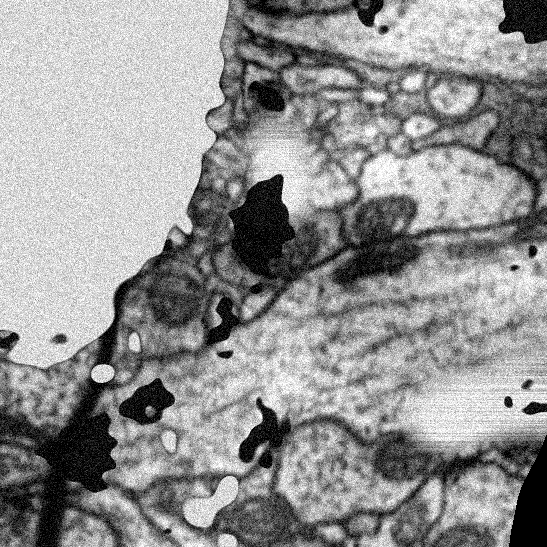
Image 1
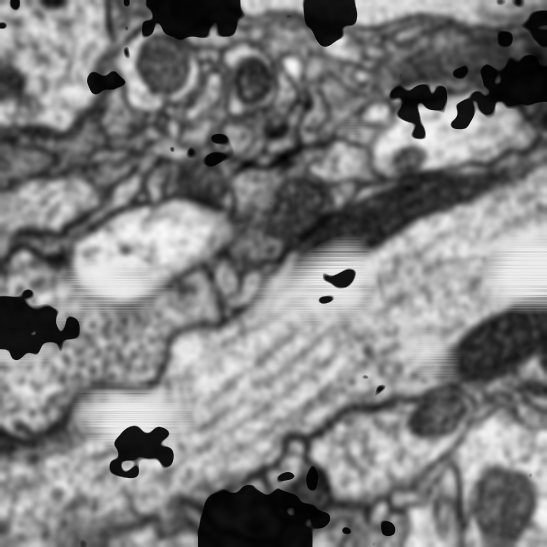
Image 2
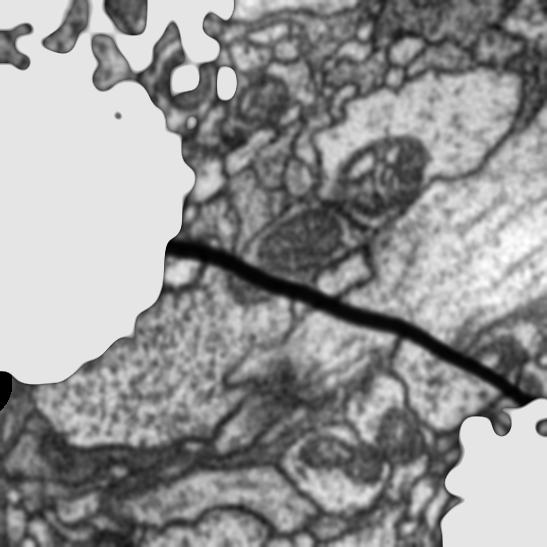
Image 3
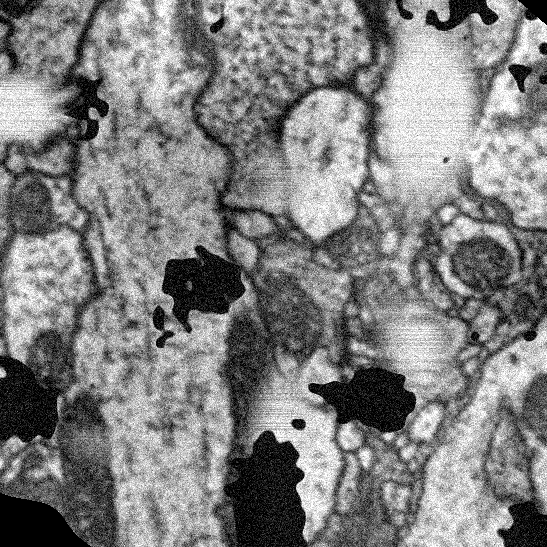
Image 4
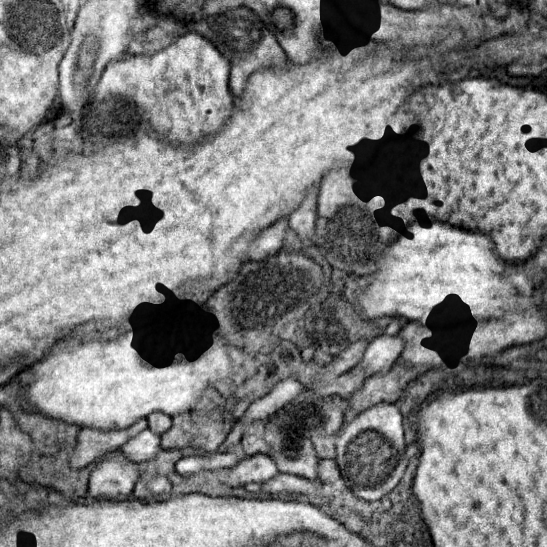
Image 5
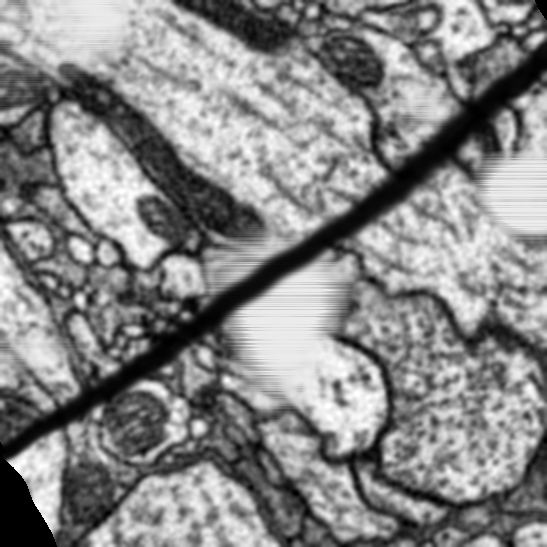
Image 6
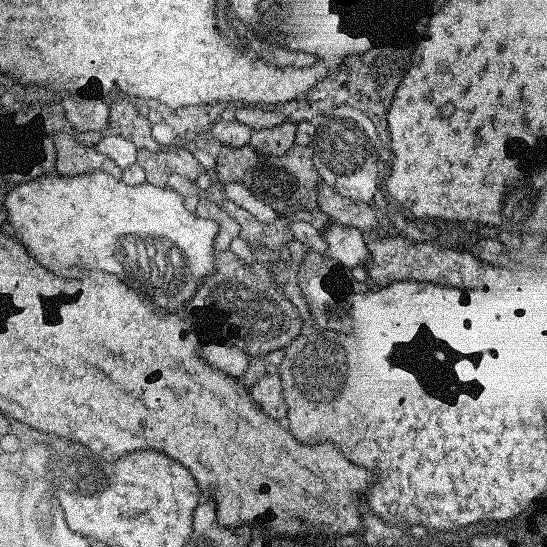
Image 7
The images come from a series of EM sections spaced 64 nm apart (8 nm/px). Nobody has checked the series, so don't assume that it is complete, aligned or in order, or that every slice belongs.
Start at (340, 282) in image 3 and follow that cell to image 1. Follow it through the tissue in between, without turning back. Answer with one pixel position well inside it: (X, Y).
(254, 304)

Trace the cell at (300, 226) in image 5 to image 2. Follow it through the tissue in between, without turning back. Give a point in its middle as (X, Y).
(226, 277)

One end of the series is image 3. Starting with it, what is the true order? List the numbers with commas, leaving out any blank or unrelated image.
3, 7, 5, 1, 6, 4, 2

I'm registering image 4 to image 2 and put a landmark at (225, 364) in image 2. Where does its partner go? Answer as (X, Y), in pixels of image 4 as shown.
(182, 191)

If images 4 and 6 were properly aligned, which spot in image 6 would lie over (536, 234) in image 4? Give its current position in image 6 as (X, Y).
(130, 488)

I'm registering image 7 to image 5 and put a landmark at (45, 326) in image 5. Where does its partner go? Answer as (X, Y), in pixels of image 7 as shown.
(16, 269)

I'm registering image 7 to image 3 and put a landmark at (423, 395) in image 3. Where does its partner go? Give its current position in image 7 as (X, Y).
(174, 523)

